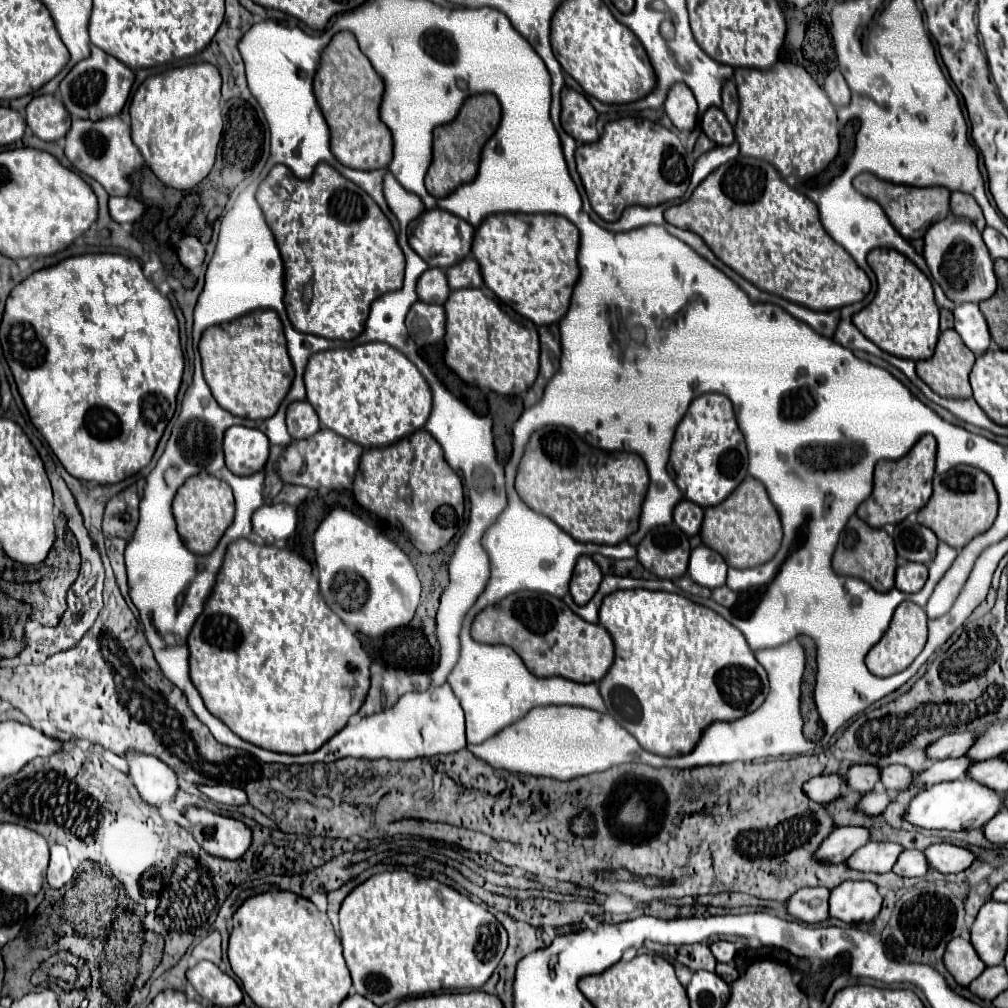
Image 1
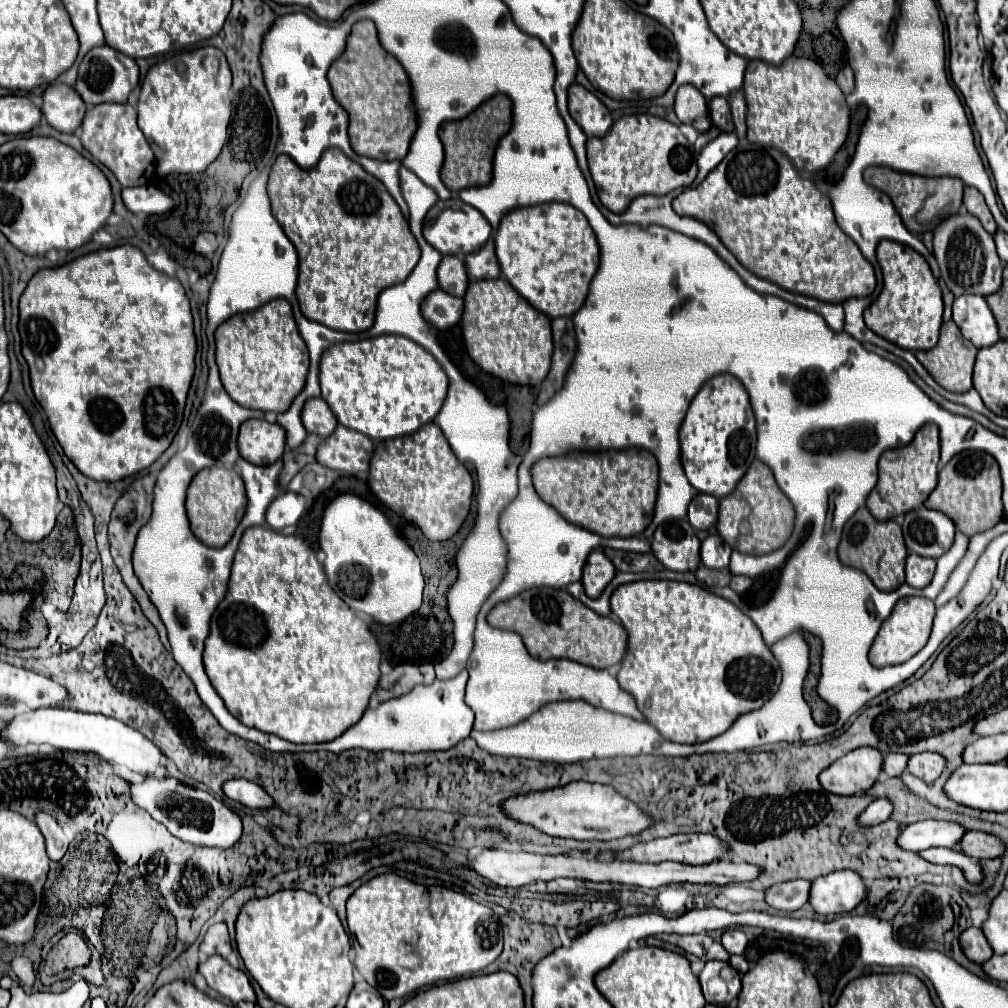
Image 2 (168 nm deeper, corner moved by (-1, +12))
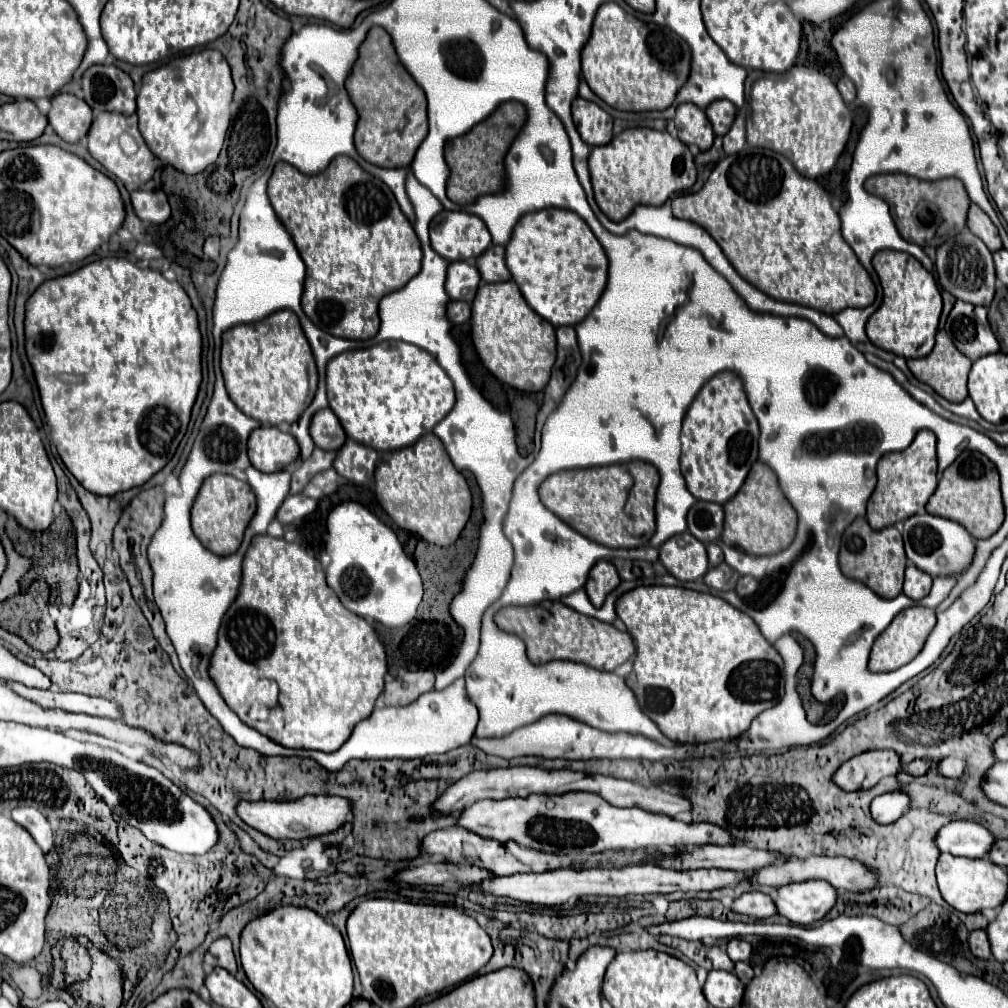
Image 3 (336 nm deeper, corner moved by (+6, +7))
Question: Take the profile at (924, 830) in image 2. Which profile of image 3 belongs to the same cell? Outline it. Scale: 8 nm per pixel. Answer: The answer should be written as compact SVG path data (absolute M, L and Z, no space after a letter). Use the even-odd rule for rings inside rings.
M952 821L940 829L940 837L936 837L940 851L960 857L984 857L992 849L994 841L994 835L974 821Z

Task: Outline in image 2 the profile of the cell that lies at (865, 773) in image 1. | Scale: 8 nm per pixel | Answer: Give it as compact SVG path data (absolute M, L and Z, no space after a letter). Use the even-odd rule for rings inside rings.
M883 754L883 774L887 776L901 776L905 770L907 756L905 754Z

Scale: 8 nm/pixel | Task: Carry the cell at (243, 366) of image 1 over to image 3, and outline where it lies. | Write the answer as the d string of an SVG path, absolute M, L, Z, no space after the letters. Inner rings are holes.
M278 311L258 323L238 325L222 335L222 375L228 395L244 415L270 425L294 423L312 403L318 369L296 313Z

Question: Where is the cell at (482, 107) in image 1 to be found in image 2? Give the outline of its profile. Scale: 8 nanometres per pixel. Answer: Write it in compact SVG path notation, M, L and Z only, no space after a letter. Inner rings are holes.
M495 94L473 110L465 120L451 120L439 128L439 138L445 148L445 160L441 166L441 180L451 192L459 192L469 186L483 186L491 180L493 152L503 134L511 128L511 100L505 94Z

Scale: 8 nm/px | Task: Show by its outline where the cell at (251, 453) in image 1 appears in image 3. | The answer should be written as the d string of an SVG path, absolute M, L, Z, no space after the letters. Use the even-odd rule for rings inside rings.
M258 427L248 441L248 449L252 465L264 473L288 469L300 459L296 439L278 427Z

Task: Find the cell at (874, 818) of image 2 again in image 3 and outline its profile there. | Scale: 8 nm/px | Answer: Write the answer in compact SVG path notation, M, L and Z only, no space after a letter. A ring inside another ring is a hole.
M902 789L882 793L872 801L870 809L876 823L894 823L910 809L910 795Z

